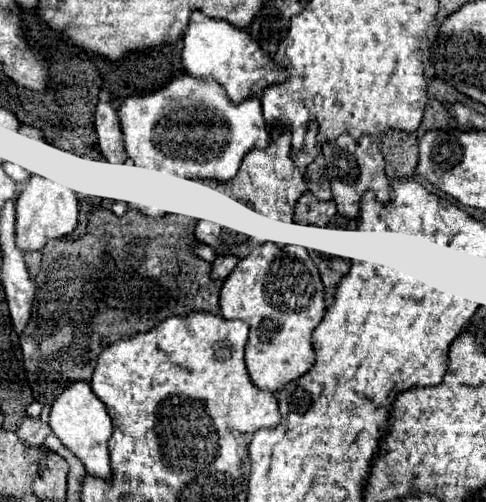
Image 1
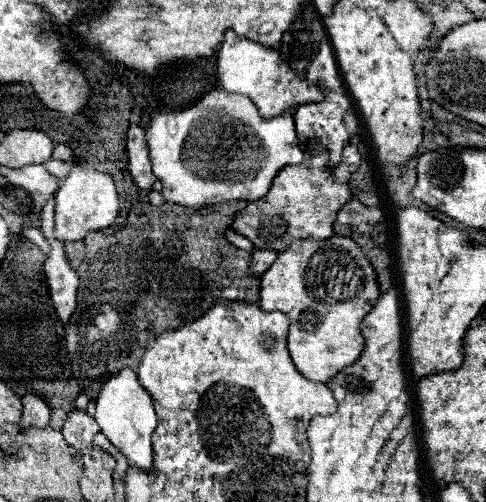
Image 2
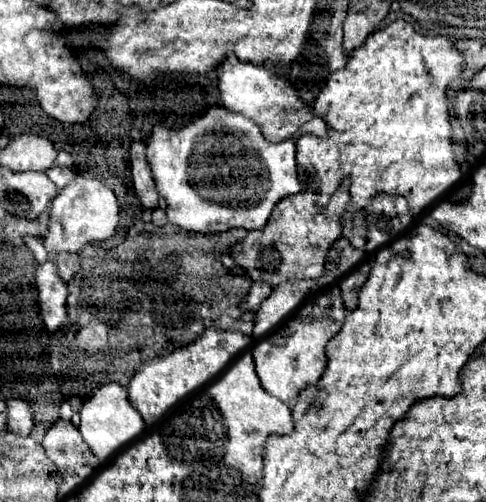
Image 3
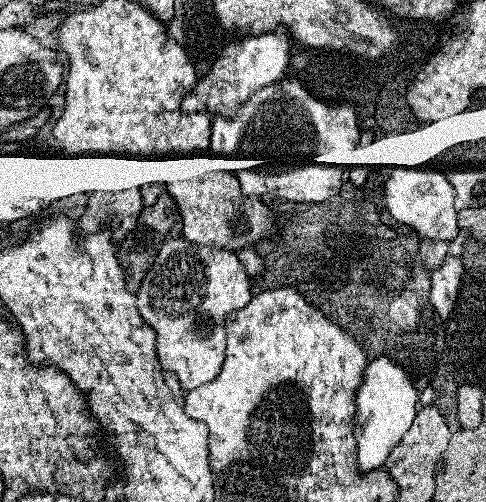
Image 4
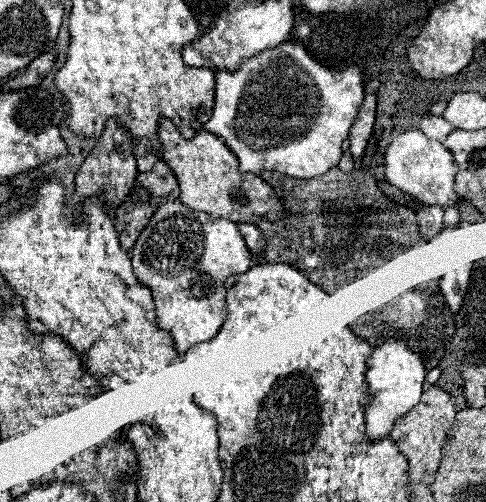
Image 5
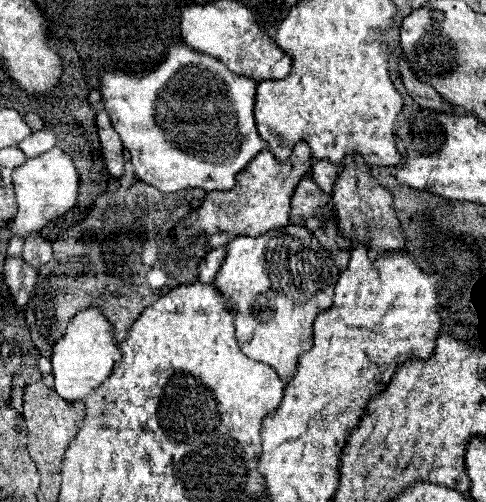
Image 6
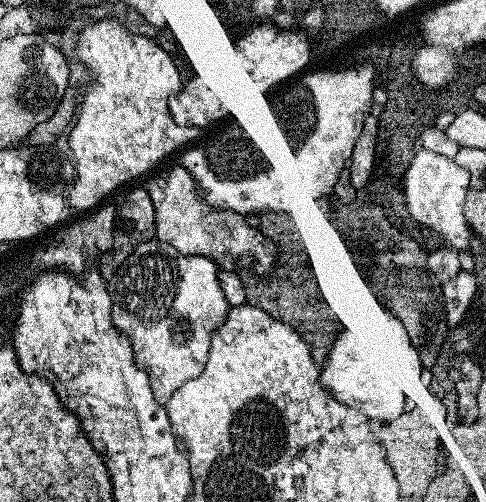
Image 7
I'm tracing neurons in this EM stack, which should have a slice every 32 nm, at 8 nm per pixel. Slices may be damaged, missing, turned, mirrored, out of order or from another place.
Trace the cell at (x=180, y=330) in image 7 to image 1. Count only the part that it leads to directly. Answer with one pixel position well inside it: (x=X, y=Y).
(x=280, y=292)

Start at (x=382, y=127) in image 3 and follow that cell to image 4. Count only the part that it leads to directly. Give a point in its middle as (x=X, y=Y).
(x=124, y=86)

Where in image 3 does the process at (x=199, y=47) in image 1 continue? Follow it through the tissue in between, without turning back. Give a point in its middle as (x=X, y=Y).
(x=254, y=92)

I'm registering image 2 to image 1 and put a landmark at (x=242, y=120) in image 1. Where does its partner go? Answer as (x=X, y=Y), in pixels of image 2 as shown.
(x=273, y=138)

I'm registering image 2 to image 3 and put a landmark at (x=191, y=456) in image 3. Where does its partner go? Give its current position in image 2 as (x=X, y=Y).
(x=231, y=453)

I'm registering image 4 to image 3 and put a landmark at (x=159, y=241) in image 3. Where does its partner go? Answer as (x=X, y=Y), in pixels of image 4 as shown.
(x=346, y=213)

